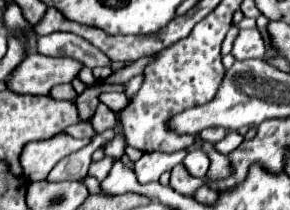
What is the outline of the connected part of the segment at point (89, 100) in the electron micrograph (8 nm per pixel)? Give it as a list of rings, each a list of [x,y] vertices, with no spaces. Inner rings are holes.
[[[100,84],[87,88],[82,94],[78,95],[76,105],[78,107],[80,119],[82,121],[90,121],[98,106],[97,99],[100,93],[105,91],[125,91],[126,85],[123,84]]]

